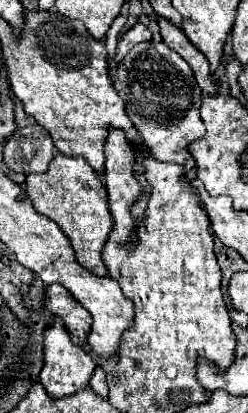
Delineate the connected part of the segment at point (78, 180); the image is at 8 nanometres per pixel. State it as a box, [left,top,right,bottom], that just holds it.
[27,154,113,276]

